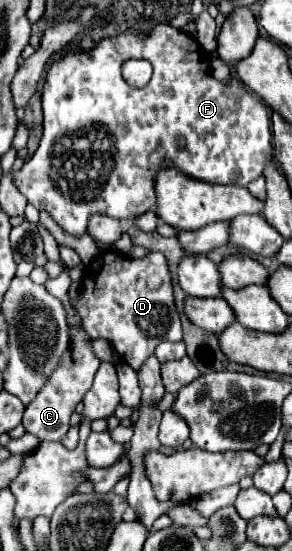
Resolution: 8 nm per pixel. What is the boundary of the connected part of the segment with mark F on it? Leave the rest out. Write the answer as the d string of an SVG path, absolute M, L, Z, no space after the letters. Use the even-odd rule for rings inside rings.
M166 22L156 24L150 32L140 32L140 30L124 30L116 36L110 38L102 38L94 50L90 52L66 52L60 54L48 68L46 72L46 80L42 84L42 112L44 112L44 134L40 140L38 150L34 152L34 156L30 160L26 160L26 164L22 166L22 170L16 174L16 186L18 190L28 198L30 204L34 204L38 210L48 212L56 224L70 236L80 238L82 234L86 234L86 226L92 214L106 214L106 216L114 216L118 220L134 220L136 216L148 212L154 208L156 196L154 196L154 174L160 168L166 166L178 166L178 170L204 180L204 182L214 182L214 184L240 184L240 186L248 186L250 180L256 180L258 176L262 176L264 168L268 162L274 160L272 156L272 134L270 134L270 120L268 120L268 110L264 106L264 102L252 92L248 90L242 82L230 78L226 82L216 80L210 72L210 62L208 62L208 52L186 32L172 28ZM128 58L144 58L150 60L150 64L154 66L154 74L152 80L142 88L142 90L134 90L126 84L126 80L122 78L122 64Z

